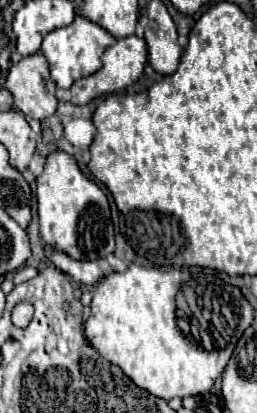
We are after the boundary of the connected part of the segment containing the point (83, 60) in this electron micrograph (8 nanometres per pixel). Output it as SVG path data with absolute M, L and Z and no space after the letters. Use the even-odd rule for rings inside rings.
M75 16L75 20L69 26L57 28L43 38L41 54L49 62L51 78L55 80L55 84L59 88L71 88L71 84L75 80L95 74L101 68L101 56L113 42L115 42L115 38L105 28L97 26L95 22L89 22L87 18Z

